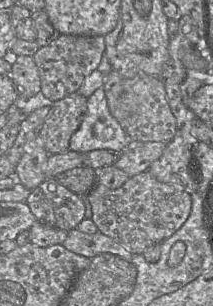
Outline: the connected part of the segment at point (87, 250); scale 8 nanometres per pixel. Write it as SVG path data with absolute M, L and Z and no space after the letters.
M77 228L68 232L63 246L69 251L92 258L99 254L113 254L131 262L133 254L114 239L100 231L95 234L86 234Z

